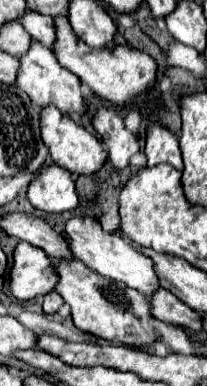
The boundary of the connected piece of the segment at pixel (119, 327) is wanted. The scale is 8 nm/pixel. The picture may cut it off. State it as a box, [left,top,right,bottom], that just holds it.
[53,260,157,346]

